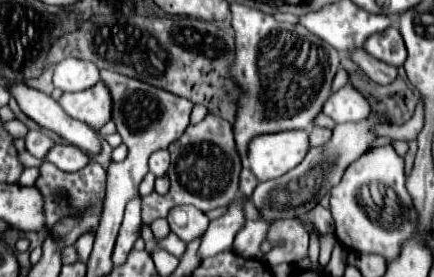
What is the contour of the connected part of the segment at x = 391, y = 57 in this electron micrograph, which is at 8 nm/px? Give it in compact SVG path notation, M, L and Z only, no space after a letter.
M396 27L386 29L386 33L376 33L374 37L370 37L370 41L366 41L366 53L370 53L372 57L388 63L388 65L404 65L406 61L406 47L404 41L398 33Z

